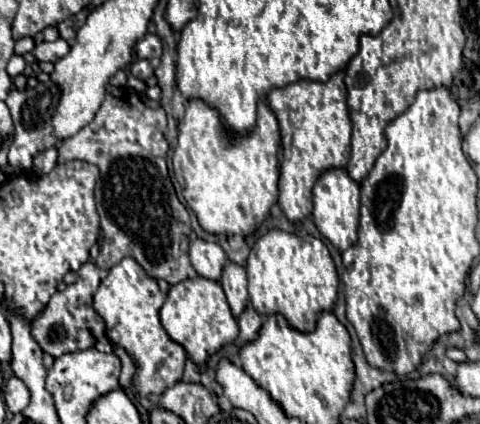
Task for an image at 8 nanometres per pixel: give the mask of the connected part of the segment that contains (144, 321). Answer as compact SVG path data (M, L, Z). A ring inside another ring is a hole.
M125 257L121 263L113 265L93 295L93 309L105 321L107 337L131 353L135 363L133 387L139 391L139 395L163 393L183 375L187 353L165 333L159 321L159 309L163 301L165 295L161 293L157 281L149 277L133 257Z

